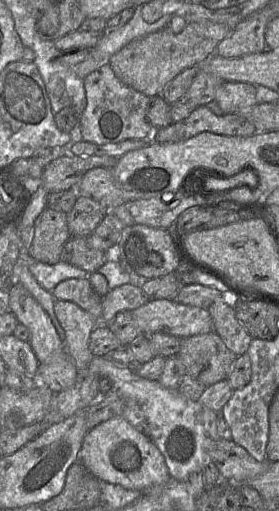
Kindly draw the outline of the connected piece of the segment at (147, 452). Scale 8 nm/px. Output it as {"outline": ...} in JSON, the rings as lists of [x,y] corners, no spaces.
{"outline":[[[123,417],[109,419],[88,430],[82,441],[78,462],[100,482],[140,492],[163,485],[172,478],[157,447]]]}

